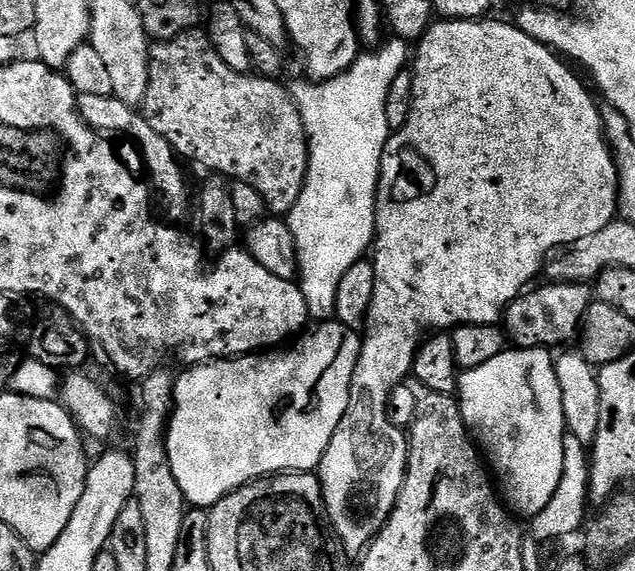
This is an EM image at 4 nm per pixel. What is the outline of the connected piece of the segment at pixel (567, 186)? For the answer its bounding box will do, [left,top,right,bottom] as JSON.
[319,19,618,555]

